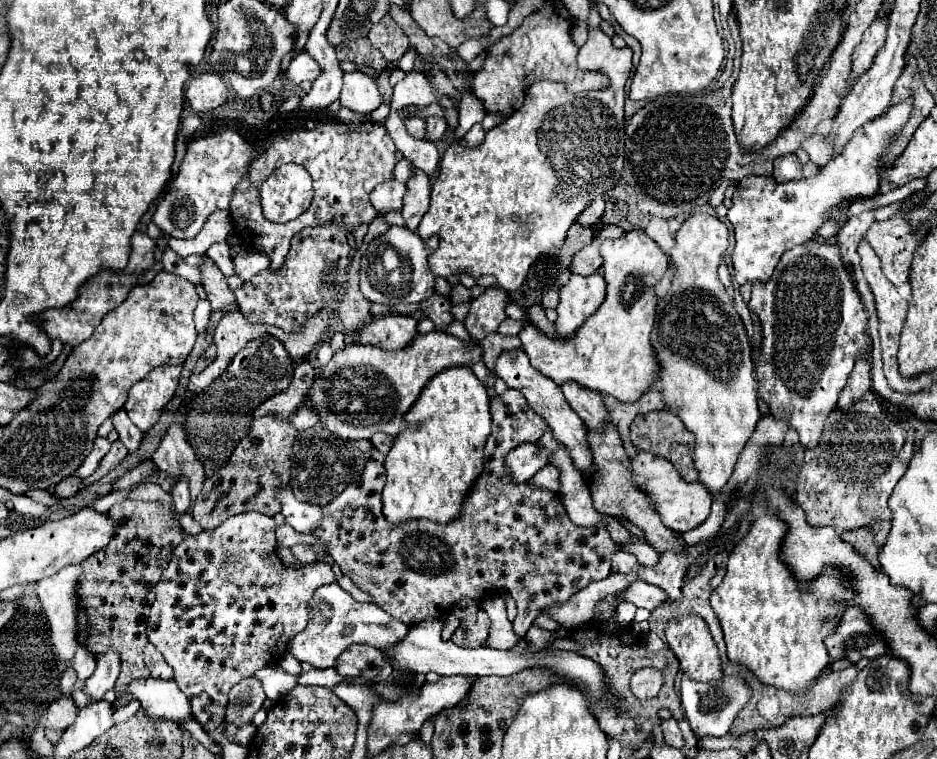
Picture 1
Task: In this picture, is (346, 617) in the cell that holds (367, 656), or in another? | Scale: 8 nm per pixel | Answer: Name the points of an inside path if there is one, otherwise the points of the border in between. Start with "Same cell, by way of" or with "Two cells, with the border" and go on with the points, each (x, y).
Two cells, with the border (335, 667), (341, 652), (353, 644), (370, 644), (384, 651)

